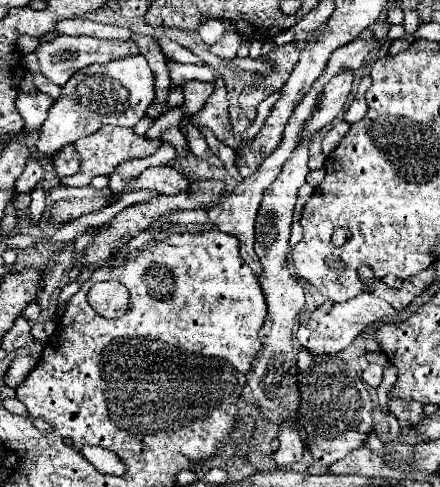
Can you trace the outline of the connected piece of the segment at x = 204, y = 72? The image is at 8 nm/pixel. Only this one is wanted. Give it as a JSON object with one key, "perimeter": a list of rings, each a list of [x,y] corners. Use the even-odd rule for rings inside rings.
{"perimeter":[[[174,60],[166,62],[170,78],[172,78],[172,86],[180,88],[190,80],[214,80],[214,70],[208,64],[180,64]]]}

